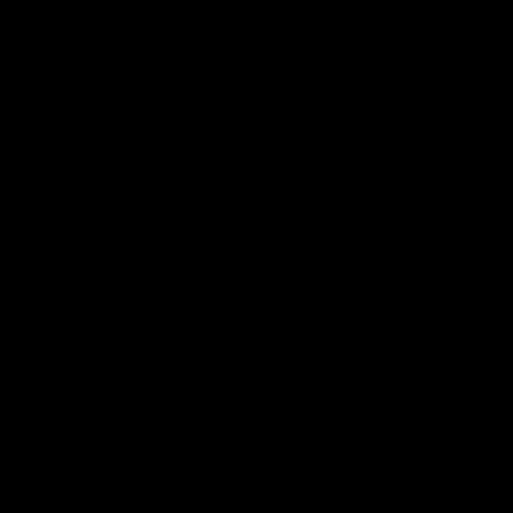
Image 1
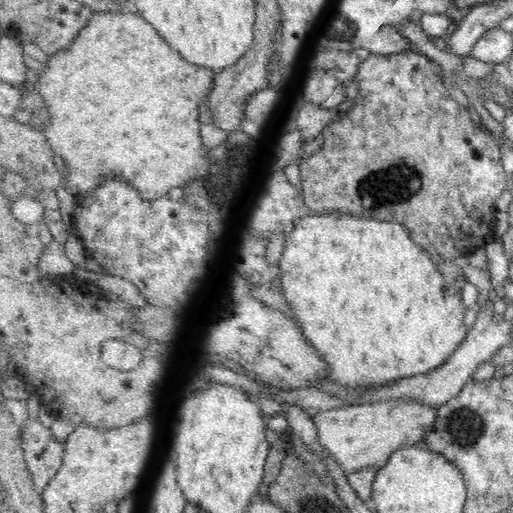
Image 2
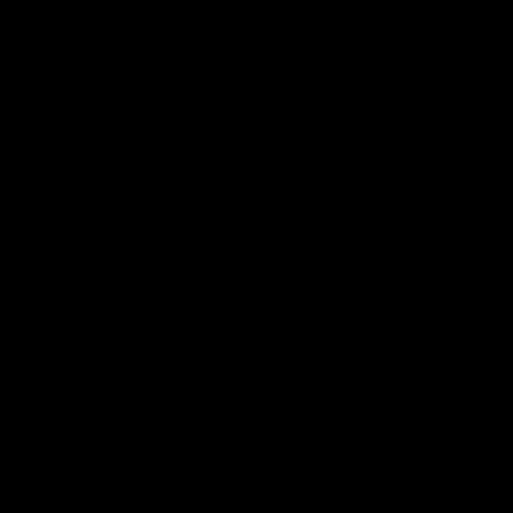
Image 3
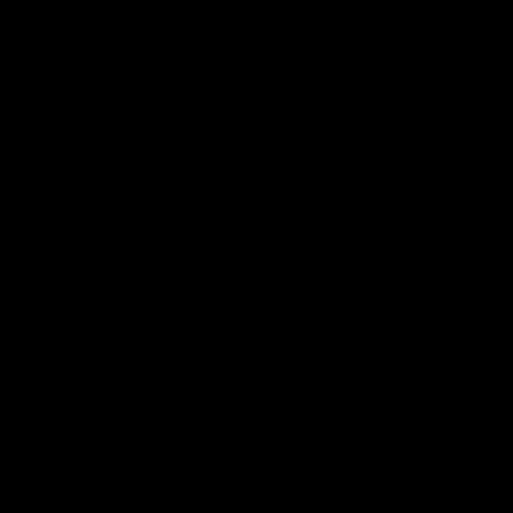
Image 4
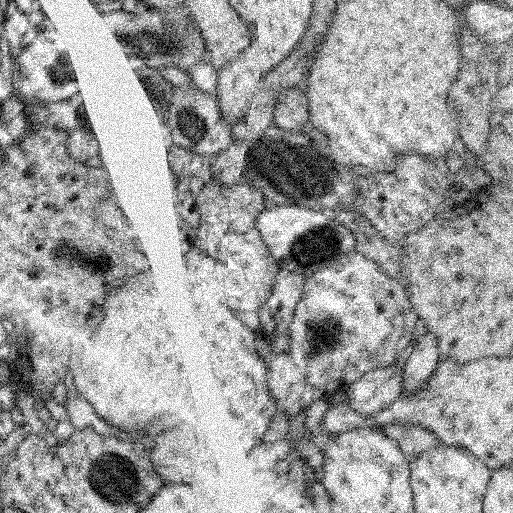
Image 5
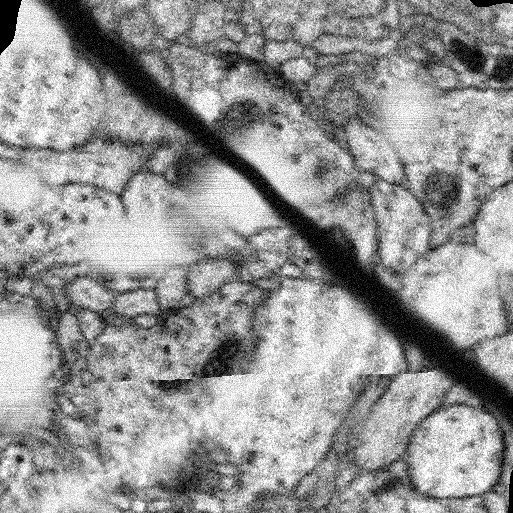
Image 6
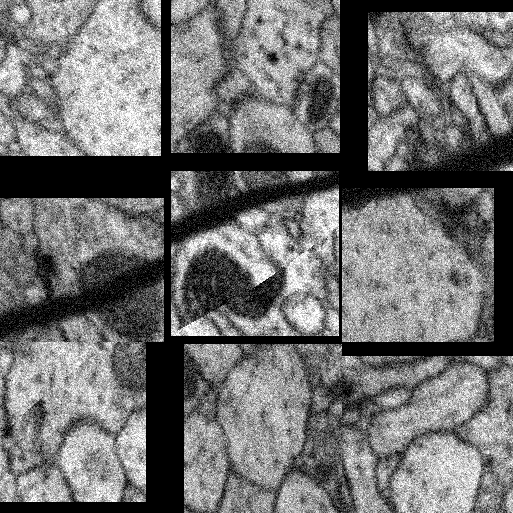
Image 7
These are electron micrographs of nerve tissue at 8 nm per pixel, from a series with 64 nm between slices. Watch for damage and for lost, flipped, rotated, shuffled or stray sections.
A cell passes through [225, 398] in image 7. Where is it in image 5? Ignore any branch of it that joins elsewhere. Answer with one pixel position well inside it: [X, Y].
[366, 479]

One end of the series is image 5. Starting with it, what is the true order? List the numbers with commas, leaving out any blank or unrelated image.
5, 2, 6, 7

